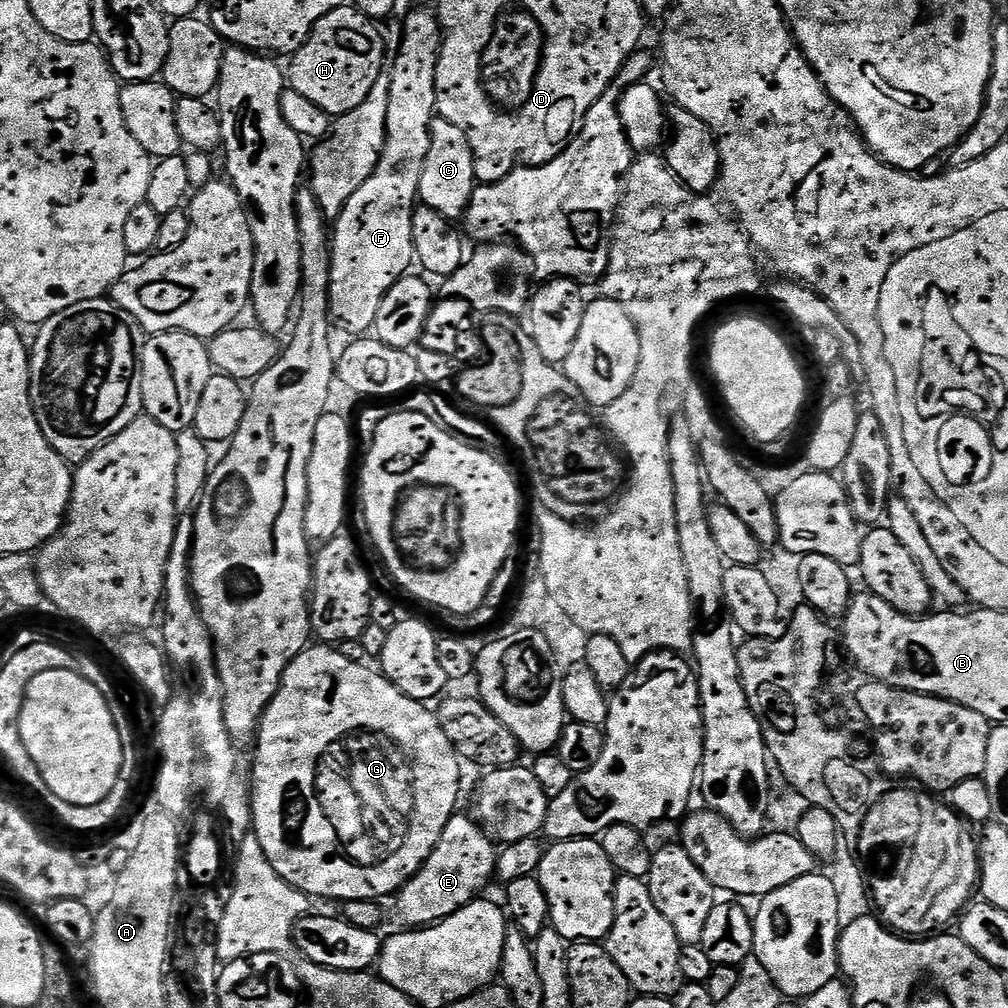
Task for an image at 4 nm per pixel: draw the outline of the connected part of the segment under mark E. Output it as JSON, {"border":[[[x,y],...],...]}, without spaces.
{"border":[[[453,814],[446,822],[446,830],[442,830],[442,838],[434,846],[430,858],[421,866],[411,878],[405,882],[403,888],[395,893],[396,916],[401,920],[401,925],[409,929],[419,929],[421,926],[429,926],[437,921],[447,918],[455,911],[462,909],[468,903],[477,899],[480,892],[488,883],[493,883],[496,875],[497,845],[485,834],[484,829],[476,823],[471,815],[460,816]]]}

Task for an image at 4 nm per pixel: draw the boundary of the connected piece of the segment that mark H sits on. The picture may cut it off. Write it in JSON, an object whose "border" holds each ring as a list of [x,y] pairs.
{"border":[[[355,6],[330,10],[326,18],[322,18],[314,25],[307,42],[290,57],[292,65],[286,68],[286,80],[291,91],[302,94],[302,98],[314,102],[314,106],[320,107],[332,118],[354,110],[354,106],[362,106],[362,102],[366,102],[366,94],[374,90],[374,82],[378,82],[378,78],[386,68],[386,40],[382,32],[380,36],[376,28],[379,27],[373,20],[362,15]]]}

